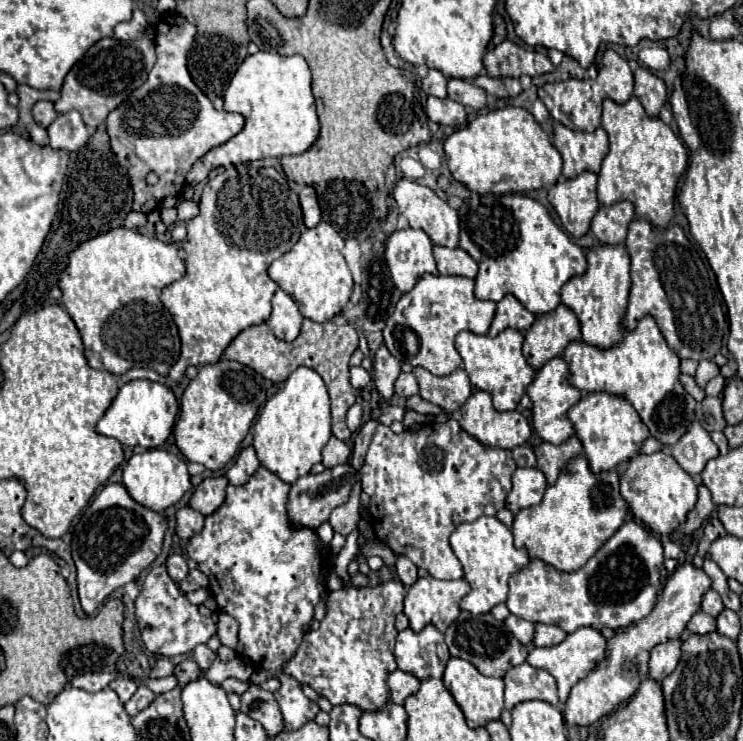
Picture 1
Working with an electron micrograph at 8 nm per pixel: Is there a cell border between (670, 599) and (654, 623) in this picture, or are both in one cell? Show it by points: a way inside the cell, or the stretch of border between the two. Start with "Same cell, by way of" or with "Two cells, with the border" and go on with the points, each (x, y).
Same cell, by way of (661, 613)

